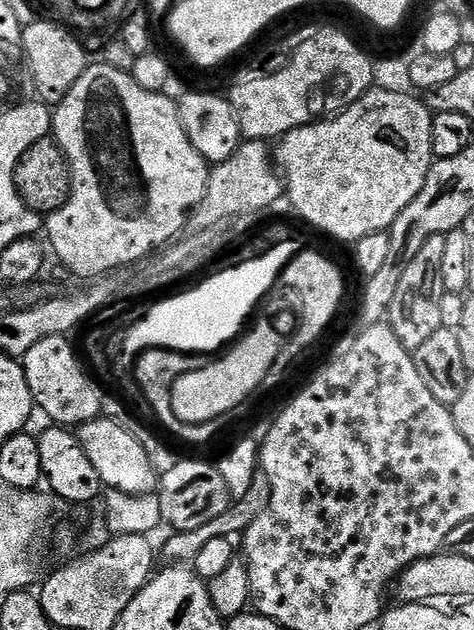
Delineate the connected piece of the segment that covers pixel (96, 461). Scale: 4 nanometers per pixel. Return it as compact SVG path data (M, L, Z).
M100 417L88 423L80 423L77 434L79 443L85 449L85 457L89 457L89 461L93 461L93 469L97 469L97 477L101 477L104 488L114 489L121 495L149 495L156 490L156 464L152 463L149 453L145 453L145 448L127 430L121 429L121 425Z

